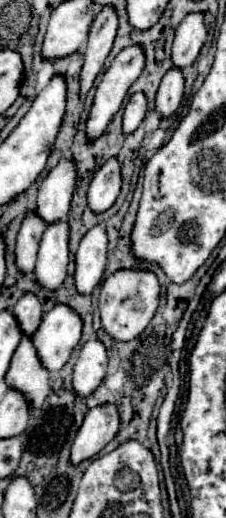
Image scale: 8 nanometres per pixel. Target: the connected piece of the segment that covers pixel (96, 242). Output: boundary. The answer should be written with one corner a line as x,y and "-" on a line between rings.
103,224
93,226
81,238
75,262
75,286
81,294
91,294
101,282
107,264
107,230

